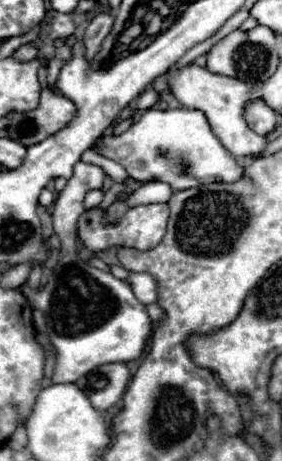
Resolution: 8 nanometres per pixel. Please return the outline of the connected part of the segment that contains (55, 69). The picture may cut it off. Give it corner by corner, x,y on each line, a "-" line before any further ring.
52,58
46,67
47,69
47,84
51,88
55,88
55,80
57,80
60,69
62,67
62,62
57,58

